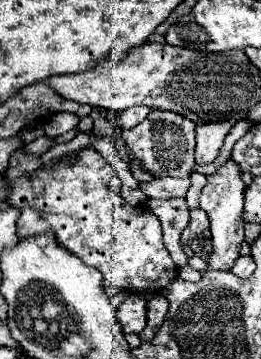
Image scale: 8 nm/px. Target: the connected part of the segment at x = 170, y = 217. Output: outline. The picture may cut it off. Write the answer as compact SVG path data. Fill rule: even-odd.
M175 198L175 200L149 200L147 206L161 218L163 226L163 242L175 262L177 268L183 268L187 264L187 256L183 254L180 245L181 230L184 230L189 222L189 208L186 198Z

